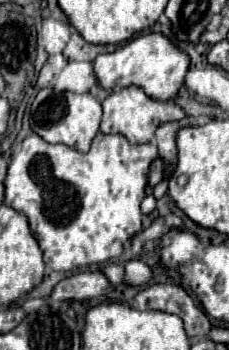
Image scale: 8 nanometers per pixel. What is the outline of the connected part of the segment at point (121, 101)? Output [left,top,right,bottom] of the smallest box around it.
[100,86,186,144]

